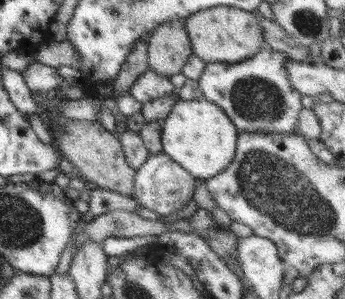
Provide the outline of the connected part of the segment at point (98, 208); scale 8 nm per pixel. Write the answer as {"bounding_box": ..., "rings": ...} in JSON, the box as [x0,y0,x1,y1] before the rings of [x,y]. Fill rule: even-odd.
{"bounding_box":[72,187,139,238],"rings":[[[95,187],[91,188],[91,198],[88,205],[88,211],[81,214],[81,218],[78,223],[75,224],[72,238],[80,235],[86,225],[107,211],[121,209],[122,211],[136,213],[135,211],[137,207],[139,207],[139,203],[134,201],[130,196],[120,195],[118,192],[110,191],[109,189]]]}

